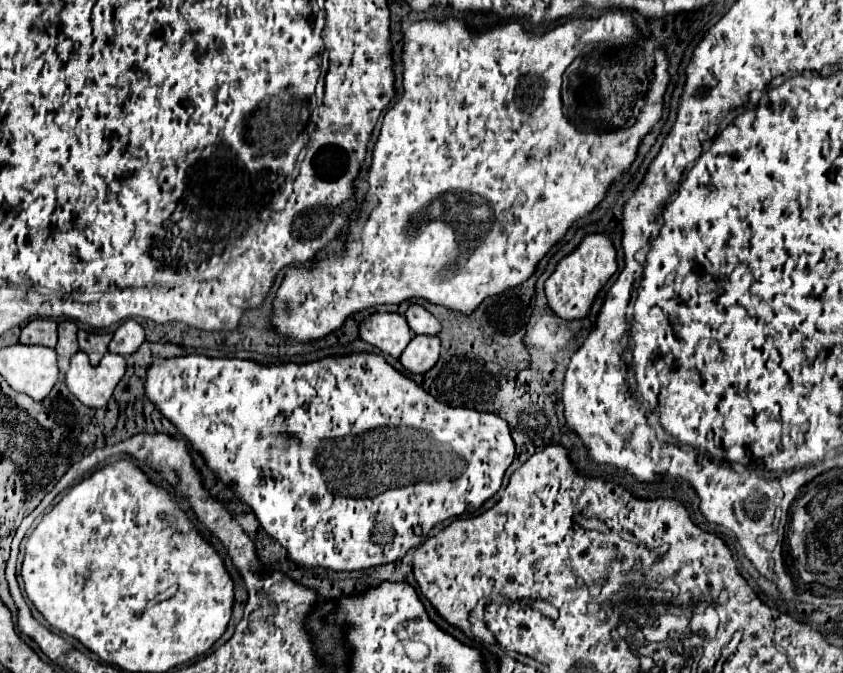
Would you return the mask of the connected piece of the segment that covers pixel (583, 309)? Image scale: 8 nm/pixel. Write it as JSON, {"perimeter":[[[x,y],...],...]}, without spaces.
{"perimeter":[[[586,234],[584,240],[558,262],[556,270],[544,282],[544,294],[548,298],[552,312],[564,320],[584,318],[592,306],[592,300],[614,272],[616,272],[616,250],[612,248],[612,240],[604,234]]]}

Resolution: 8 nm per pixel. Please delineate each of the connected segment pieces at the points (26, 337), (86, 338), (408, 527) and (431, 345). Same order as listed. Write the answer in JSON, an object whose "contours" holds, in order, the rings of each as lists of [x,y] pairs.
{"contours":[[[[34,318],[30,320],[20,334],[22,344],[40,344],[54,348],[56,346],[56,322],[48,318]]],[[[78,330],[80,350],[88,354],[92,366],[98,366],[98,362],[102,360],[102,356],[108,352],[108,342],[110,340],[112,340],[112,334],[96,334],[96,332]]],[[[354,352],[346,356],[328,356],[308,364],[296,362],[274,362],[272,366],[258,364],[244,358],[208,358],[204,354],[188,354],[176,358],[158,356],[146,370],[144,382],[146,398],[166,416],[174,428],[188,438],[192,448],[202,456],[204,464],[256,514],[266,534],[278,540],[292,562],[308,568],[328,568],[334,572],[366,570],[378,564],[400,560],[408,550],[420,546],[428,532],[450,516],[470,514],[490,500],[502,486],[506,468],[514,458],[514,440],[510,436],[508,422],[498,414],[478,412],[472,408],[454,408],[438,402],[414,380],[390,366],[380,354]]],[[[414,334],[410,344],[404,348],[400,362],[406,370],[422,374],[428,372],[440,356],[440,340],[438,336],[420,336]]]]}

